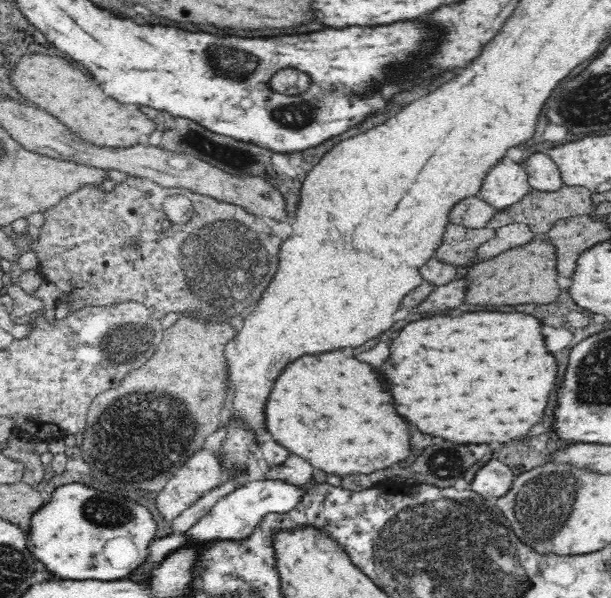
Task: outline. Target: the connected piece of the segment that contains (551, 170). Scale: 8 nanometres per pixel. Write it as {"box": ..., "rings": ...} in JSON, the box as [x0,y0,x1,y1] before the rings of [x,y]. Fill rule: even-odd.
{"box":[524,152,566,193],"rings":[[[540,152],[531,154],[524,166],[530,185],[541,193],[555,192],[566,185],[560,168],[549,155]]]}

